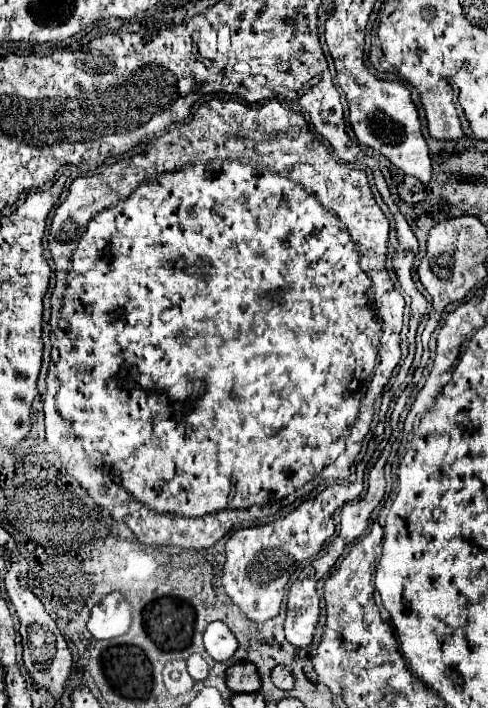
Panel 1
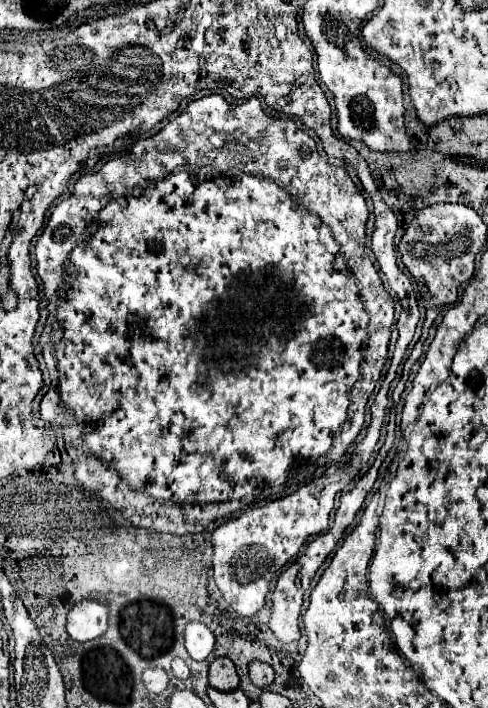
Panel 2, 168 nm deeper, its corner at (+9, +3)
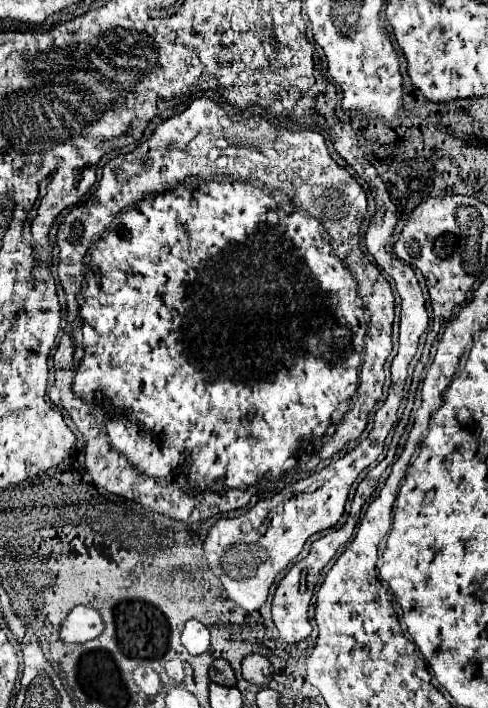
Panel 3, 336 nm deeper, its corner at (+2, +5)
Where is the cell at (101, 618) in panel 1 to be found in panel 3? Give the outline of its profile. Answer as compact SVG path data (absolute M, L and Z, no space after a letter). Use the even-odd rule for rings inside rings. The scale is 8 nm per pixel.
M75 606L71 614L63 620L59 638L65 644L83 644L97 638L103 630L103 620L99 612L93 612L89 606Z

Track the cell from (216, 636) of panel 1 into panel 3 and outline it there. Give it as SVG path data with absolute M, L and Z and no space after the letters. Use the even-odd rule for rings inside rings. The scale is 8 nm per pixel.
M187 620L181 630L181 644L193 656L203 654L209 648L209 630L199 620Z

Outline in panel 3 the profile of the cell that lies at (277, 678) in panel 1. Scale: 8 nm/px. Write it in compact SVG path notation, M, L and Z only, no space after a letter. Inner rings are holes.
M249 654L241 662L241 674L247 682L253 682L257 686L265 686L265 684L269 684L269 680L273 676L273 668L265 656Z

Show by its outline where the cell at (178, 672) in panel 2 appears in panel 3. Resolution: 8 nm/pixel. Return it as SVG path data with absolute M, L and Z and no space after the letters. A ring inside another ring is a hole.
M169 660L167 662L167 666L165 666L165 672L167 672L167 676L171 678L171 680L175 680L177 684L181 684L183 682L183 664L179 662L179 660Z

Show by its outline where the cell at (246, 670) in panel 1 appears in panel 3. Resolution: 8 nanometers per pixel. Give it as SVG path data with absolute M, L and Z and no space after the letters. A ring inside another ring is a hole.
M223 658L213 660L213 664L209 668L209 678L211 678L211 682L217 682L221 686L235 686L235 682L237 682L229 662L223 660Z

